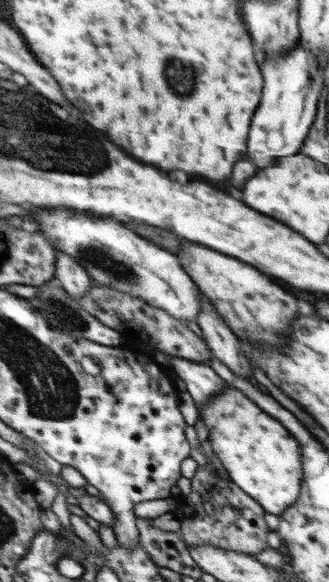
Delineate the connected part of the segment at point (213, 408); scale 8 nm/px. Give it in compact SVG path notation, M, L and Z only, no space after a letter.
M234 386L226 387L198 408L199 418L208 427L207 440L216 448L216 456L232 472L232 481L248 496L256 496L268 513L281 516L300 496L300 484L304 480L300 444L276 418L262 412L244 394Z

